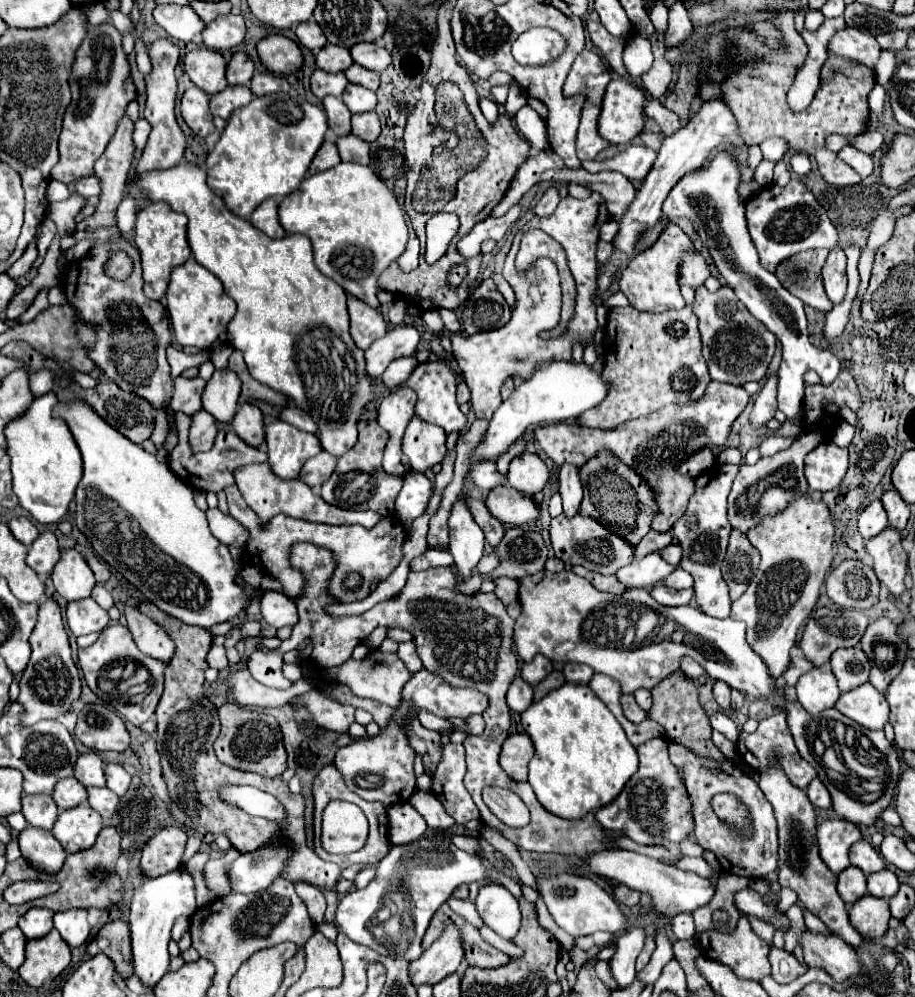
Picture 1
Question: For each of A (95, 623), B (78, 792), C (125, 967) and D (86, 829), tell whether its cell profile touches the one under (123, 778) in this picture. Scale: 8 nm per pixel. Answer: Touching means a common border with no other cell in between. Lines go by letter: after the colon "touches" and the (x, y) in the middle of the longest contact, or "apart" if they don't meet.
A: apart
B: apart
C: apart
D: apart

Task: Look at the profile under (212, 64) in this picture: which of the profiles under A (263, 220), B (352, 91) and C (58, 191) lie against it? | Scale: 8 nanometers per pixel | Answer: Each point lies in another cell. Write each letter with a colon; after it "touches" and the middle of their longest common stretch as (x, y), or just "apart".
A: apart
B: apart
C: apart

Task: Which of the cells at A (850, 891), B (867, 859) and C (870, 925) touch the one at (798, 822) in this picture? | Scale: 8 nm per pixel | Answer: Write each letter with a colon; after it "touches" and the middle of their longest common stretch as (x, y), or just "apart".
A: touches (840, 895)
B: apart
C: touches (854, 927)

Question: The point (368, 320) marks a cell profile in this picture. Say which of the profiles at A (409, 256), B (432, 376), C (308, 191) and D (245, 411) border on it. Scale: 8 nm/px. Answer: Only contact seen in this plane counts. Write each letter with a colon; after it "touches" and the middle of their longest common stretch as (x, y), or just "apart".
A: apart
B: apart
C: touches (365, 303)
D: apart

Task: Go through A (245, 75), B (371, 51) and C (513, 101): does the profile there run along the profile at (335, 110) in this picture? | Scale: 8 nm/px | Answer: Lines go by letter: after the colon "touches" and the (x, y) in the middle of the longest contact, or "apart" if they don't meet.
A: apart
B: apart
C: apart

